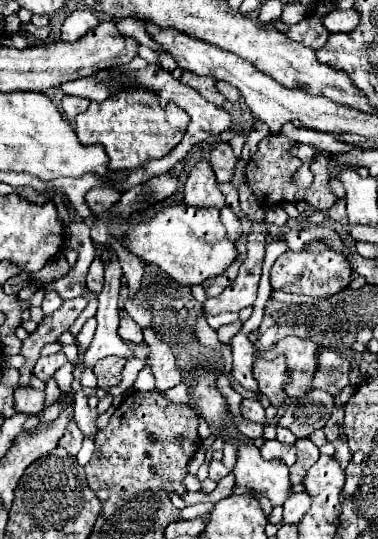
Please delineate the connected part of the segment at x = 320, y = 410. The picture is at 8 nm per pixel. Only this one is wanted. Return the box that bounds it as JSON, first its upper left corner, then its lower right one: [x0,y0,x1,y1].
[278,389,334,439]

